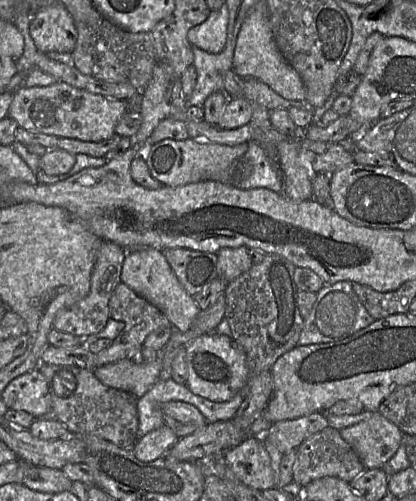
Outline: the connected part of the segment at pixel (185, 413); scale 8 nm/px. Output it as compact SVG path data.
M169 401L161 405L164 425L170 427L180 439L207 424L205 417L193 405L182 401Z

